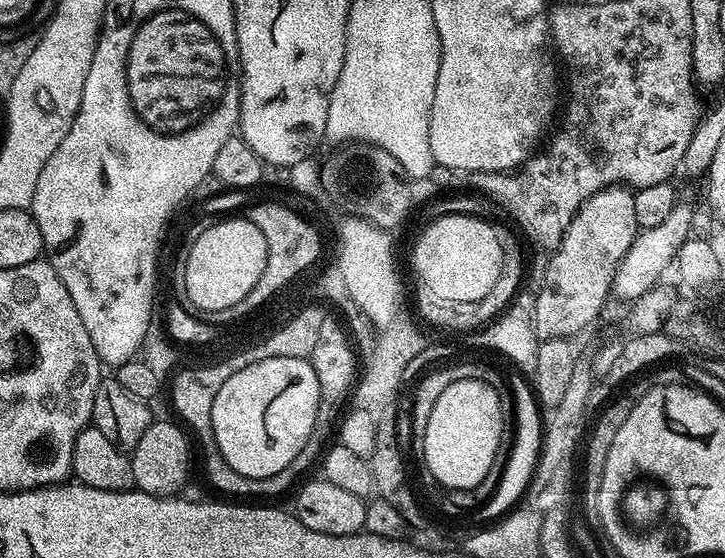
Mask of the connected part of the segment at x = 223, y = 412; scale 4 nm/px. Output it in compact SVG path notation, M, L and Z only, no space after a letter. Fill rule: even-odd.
M265 358L226 378L226 382L222 382L222 390L214 394L212 403L212 433L226 466L255 480L286 470L317 431L319 397L318 376L308 358Z

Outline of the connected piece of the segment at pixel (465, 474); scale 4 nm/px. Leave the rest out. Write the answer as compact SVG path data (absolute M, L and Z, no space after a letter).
M478 380L454 382L439 395L426 425L422 463L445 490L473 488L486 478L498 451L506 413L500 399L501 393Z

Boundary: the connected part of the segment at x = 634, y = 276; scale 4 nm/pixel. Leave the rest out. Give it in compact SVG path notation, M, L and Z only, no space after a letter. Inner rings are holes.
M684 198L677 199L669 216L661 225L641 229L631 243L631 248L623 255L612 278L612 292L622 300L634 302L657 283L656 278L675 261L678 250L690 238L692 220L694 218L693 206Z

